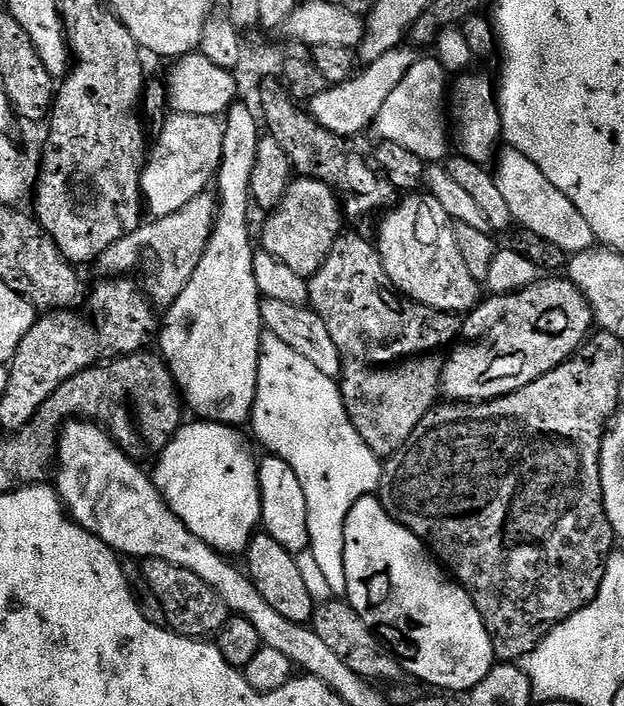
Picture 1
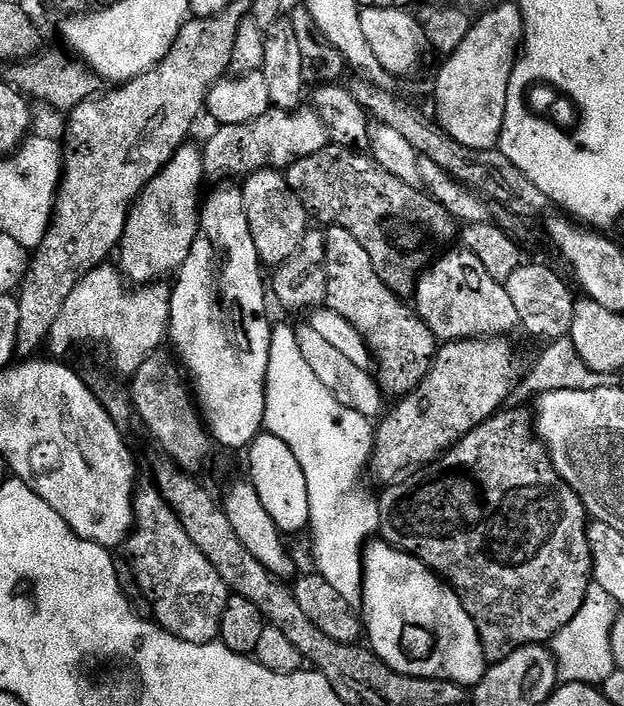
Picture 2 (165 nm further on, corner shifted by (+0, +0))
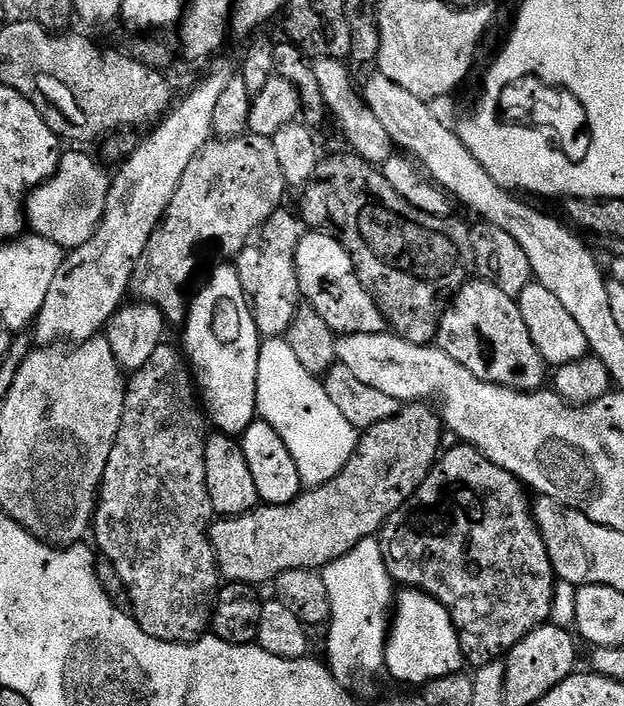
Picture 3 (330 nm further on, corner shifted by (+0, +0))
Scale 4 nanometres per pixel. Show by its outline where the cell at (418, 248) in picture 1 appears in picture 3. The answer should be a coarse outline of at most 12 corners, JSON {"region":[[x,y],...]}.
{"region":[[462,285],[435,343],[480,380],[545,387],[519,303]]}

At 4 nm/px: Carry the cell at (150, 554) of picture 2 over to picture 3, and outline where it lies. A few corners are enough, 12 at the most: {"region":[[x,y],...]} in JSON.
{"region":[[179,347],[127,381],[96,501],[138,626],[191,644],[222,587],[210,424]]}

